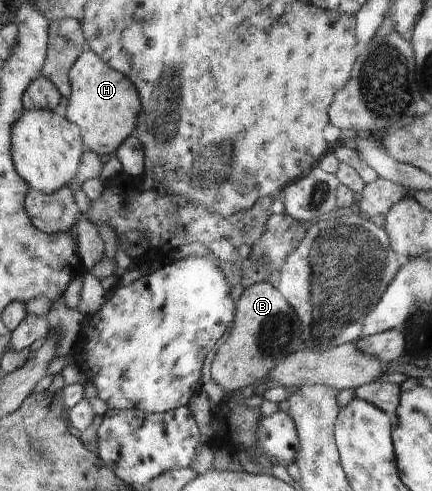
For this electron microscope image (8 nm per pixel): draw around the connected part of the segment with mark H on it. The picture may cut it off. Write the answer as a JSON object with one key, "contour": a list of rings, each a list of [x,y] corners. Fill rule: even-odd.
{"contour":[[[83,51],[69,73],[73,91],[67,99],[63,113],[71,123],[77,124],[89,152],[98,156],[116,149],[137,129],[142,102],[138,88],[123,72],[107,64],[97,53]]]}

